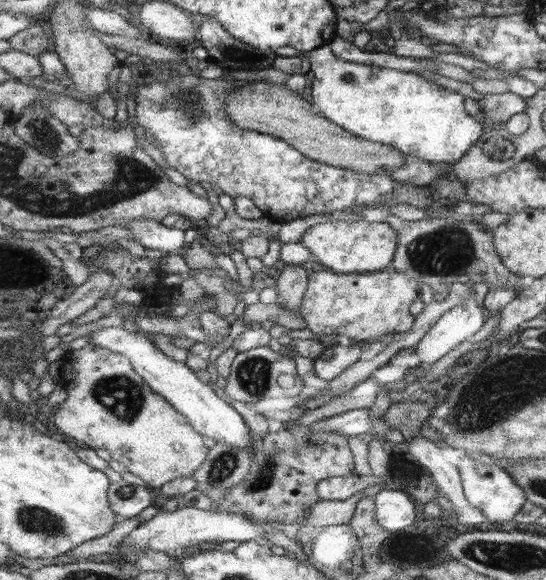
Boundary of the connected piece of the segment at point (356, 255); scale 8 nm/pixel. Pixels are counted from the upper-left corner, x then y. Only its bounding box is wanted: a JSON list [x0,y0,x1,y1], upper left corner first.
[301,221,398,273]

